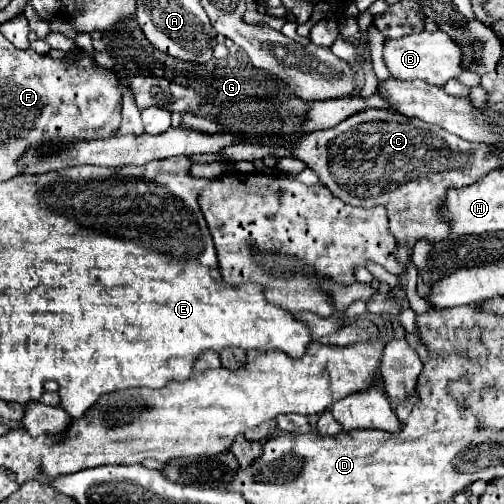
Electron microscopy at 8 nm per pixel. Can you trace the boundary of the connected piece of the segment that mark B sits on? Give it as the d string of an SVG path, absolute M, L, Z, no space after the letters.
M420 32L384 42L384 62L398 80L422 80L432 86L444 86L448 80L458 78L462 68L462 50L446 32Z

